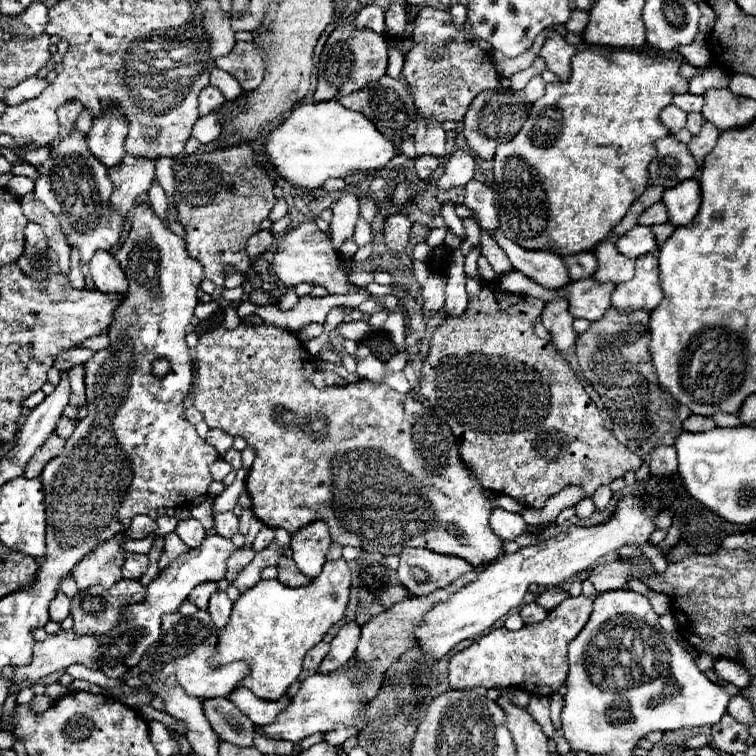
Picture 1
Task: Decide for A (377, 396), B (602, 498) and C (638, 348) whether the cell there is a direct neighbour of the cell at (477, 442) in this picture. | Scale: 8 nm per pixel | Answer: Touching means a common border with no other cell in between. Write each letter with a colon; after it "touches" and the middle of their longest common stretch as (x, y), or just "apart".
A: touches (459, 454)
B: touches (598, 487)
C: touches (626, 446)

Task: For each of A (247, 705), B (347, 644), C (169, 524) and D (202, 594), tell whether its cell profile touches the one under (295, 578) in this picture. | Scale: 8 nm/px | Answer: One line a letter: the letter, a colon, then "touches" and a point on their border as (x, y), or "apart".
A: apart
B: apart
C: apart
D: apart

